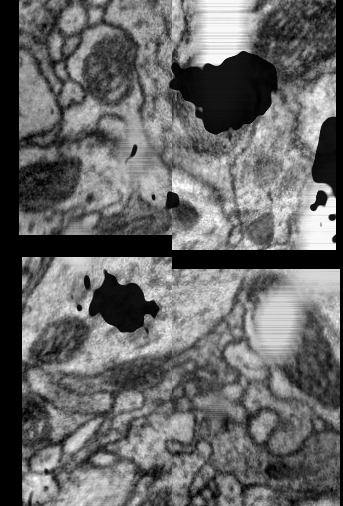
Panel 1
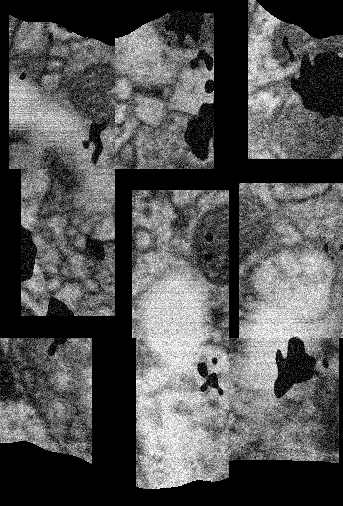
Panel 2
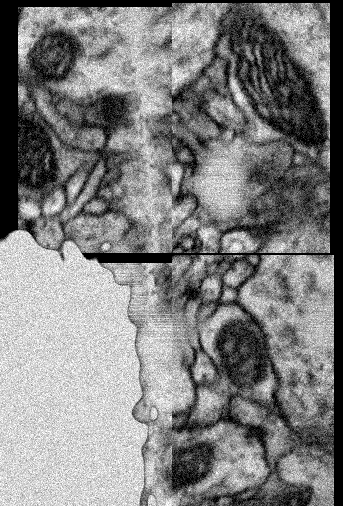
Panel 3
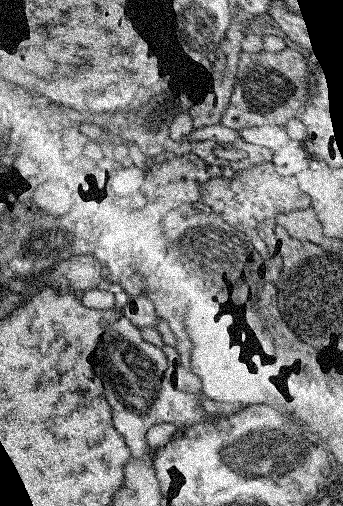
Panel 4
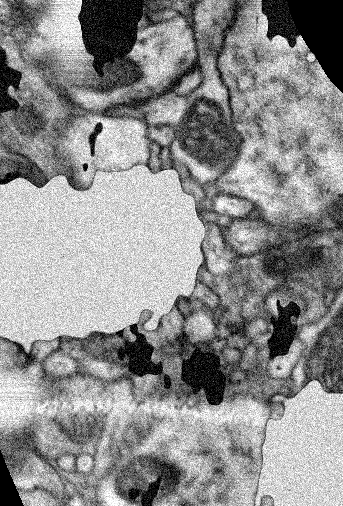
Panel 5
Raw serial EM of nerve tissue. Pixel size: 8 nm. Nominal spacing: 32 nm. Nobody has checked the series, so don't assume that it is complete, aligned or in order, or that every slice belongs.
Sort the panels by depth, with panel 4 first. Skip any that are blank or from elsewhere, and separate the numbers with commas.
4, 5, 1, 3, 2

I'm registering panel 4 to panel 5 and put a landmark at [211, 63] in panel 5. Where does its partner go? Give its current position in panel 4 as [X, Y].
[136, 452]

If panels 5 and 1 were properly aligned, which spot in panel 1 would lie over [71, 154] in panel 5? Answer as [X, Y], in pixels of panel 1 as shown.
[294, 123]

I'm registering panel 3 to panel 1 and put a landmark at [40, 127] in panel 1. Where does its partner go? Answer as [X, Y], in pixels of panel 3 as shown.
[174, 405]

